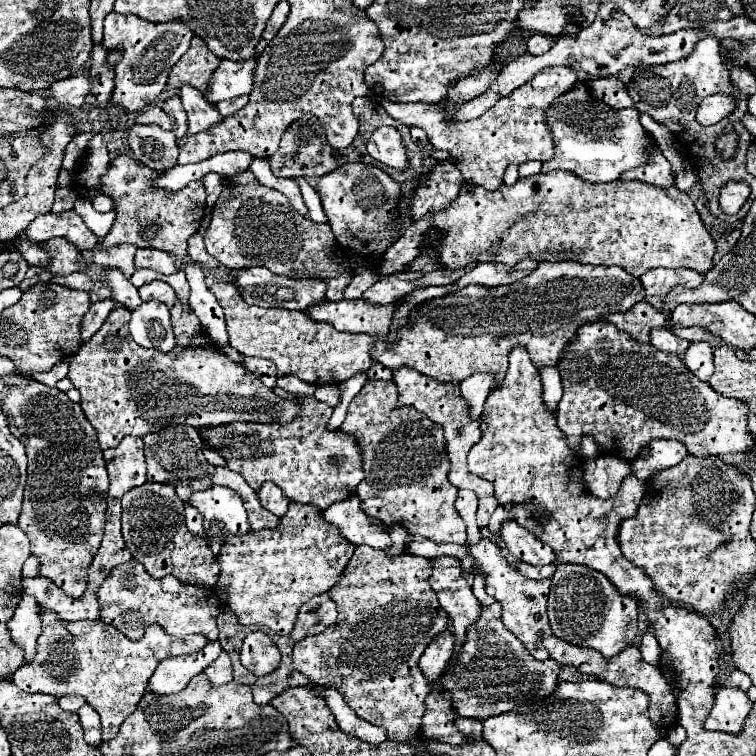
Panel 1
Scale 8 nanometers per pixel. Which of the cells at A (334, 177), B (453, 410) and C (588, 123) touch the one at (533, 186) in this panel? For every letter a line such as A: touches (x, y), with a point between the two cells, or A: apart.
A: touches (390, 244)
B: apart
C: touches (578, 176)

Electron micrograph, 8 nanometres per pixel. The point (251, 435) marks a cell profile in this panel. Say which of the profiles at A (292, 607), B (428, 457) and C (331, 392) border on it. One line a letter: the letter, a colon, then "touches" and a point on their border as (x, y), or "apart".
A: touches (307, 504)
B: touches (361, 454)
C: touches (322, 401)

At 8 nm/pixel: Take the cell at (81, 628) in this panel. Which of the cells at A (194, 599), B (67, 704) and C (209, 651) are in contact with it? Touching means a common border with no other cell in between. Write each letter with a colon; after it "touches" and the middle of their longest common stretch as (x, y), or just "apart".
A: touches (148, 626)
B: touches (73, 694)
C: touches (173, 657)

